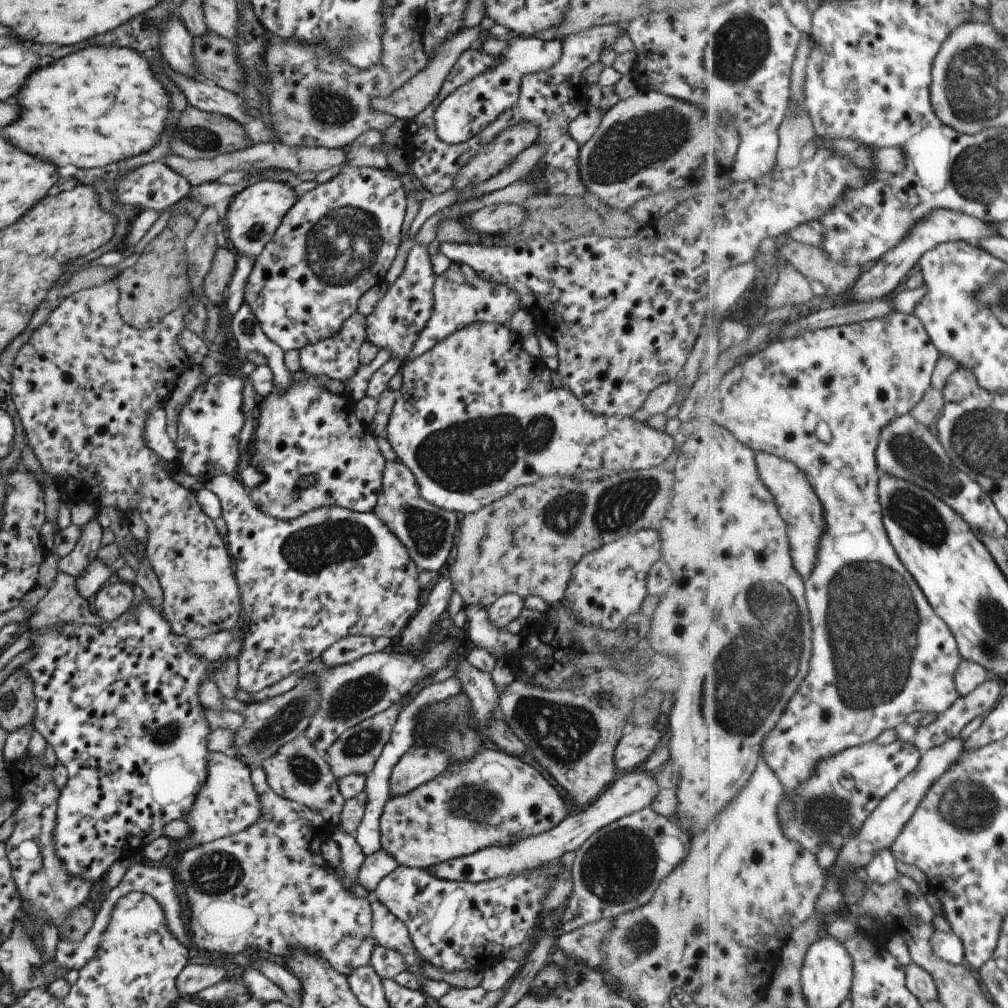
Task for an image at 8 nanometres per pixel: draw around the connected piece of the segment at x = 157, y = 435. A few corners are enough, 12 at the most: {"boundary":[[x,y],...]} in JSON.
{"boundary":[[165,405],[148,414],[144,442],[156,456],[171,463],[175,442],[164,428]]}

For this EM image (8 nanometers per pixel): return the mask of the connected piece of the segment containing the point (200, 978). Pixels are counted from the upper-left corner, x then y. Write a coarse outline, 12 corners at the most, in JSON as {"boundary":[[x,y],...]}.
{"boundary":[[188,963],[176,978],[182,997],[218,984],[226,970]]}

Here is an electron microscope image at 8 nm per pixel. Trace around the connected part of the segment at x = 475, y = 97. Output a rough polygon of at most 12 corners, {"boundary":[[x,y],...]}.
{"boundary":[[512,34],[500,64],[434,112],[442,142],[460,144],[518,102],[523,76],[562,56],[561,40]]}

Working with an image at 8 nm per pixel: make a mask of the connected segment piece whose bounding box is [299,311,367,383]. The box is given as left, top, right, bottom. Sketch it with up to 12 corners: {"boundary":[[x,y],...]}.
{"boundary":[[356,311],[340,332],[299,352],[308,376],[348,382],[367,340]]}

